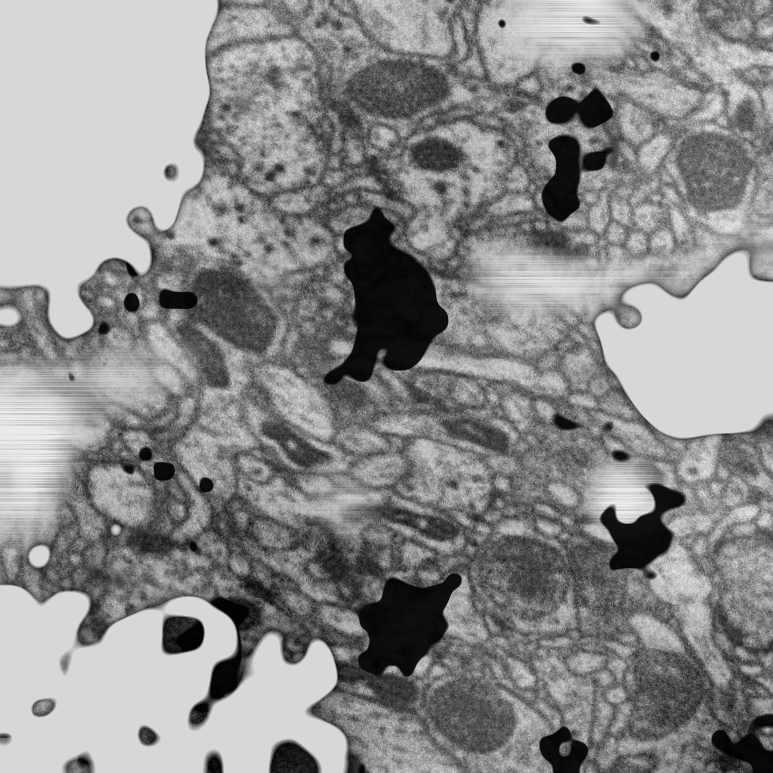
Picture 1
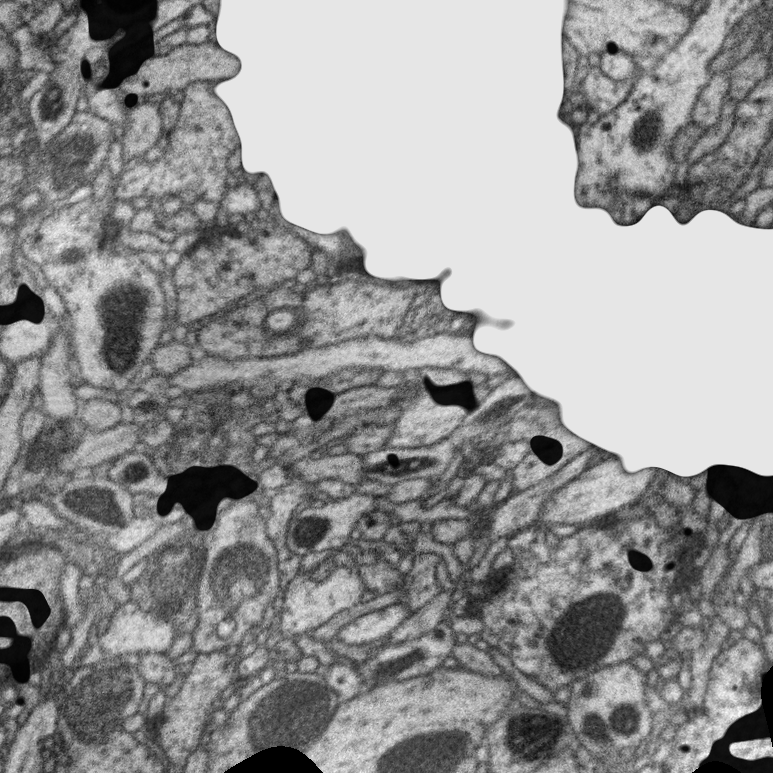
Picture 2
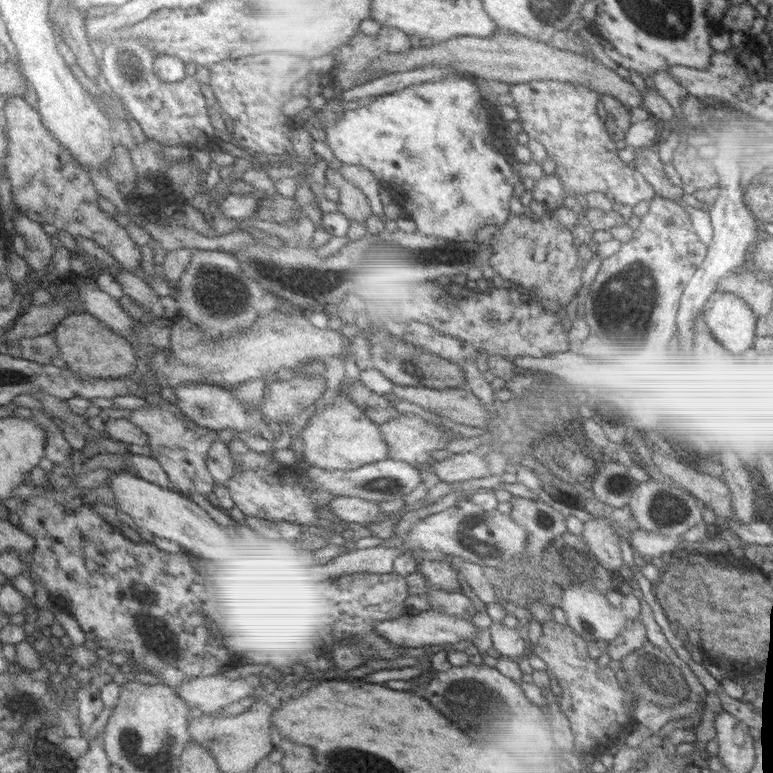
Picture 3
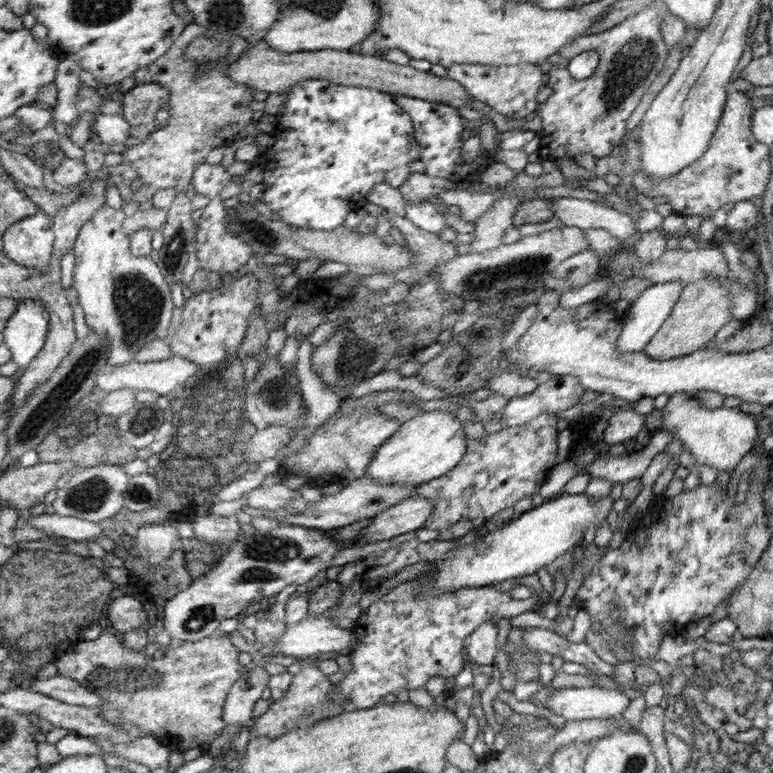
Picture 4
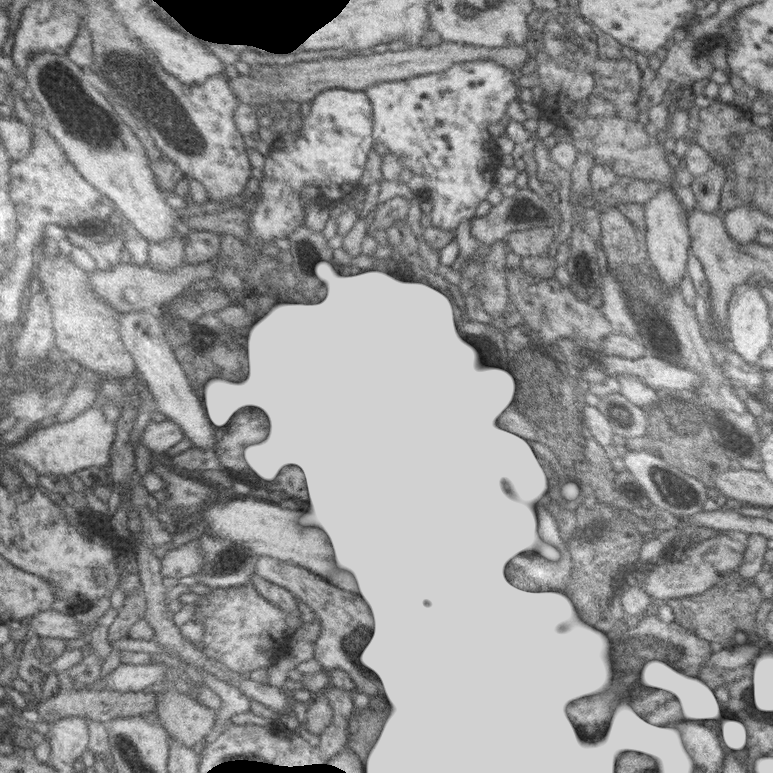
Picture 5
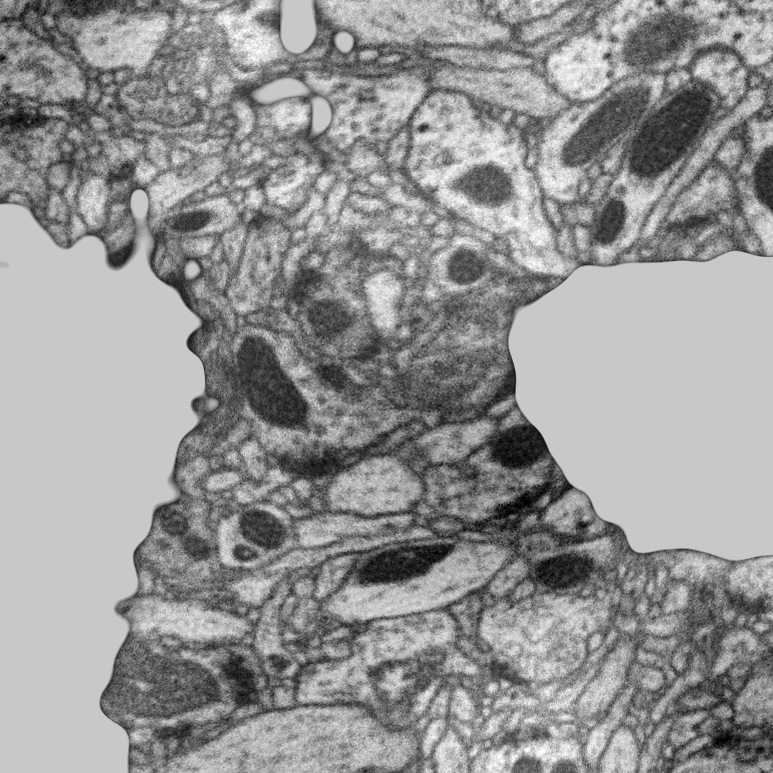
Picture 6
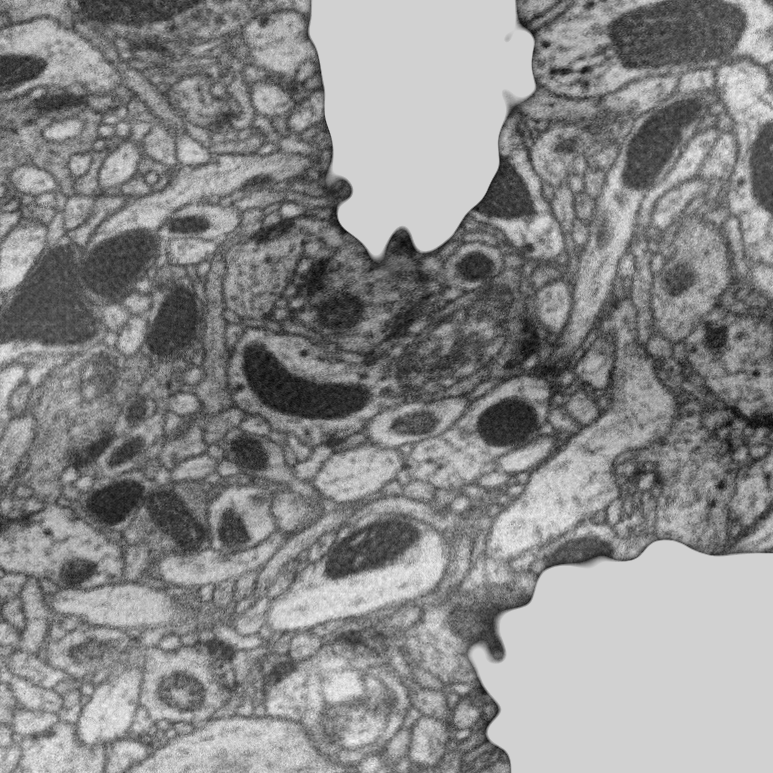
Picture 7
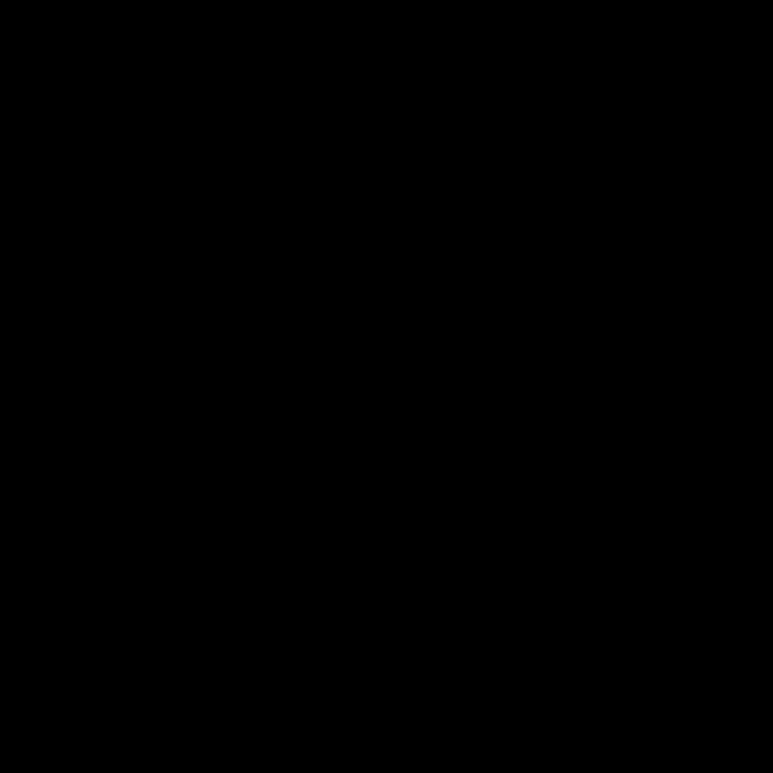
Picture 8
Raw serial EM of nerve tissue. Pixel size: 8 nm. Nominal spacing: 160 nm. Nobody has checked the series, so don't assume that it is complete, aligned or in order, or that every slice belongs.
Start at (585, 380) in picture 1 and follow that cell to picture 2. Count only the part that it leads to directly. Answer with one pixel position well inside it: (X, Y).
(171, 358)

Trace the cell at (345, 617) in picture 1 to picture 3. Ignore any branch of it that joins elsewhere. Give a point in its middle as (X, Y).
(428, 628)

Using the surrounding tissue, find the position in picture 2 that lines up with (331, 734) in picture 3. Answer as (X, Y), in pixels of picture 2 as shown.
(425, 728)

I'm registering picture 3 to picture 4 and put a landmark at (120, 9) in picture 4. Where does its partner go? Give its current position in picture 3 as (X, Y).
(635, 14)

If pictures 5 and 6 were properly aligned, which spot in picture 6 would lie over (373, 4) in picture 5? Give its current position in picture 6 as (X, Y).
(406, 10)

